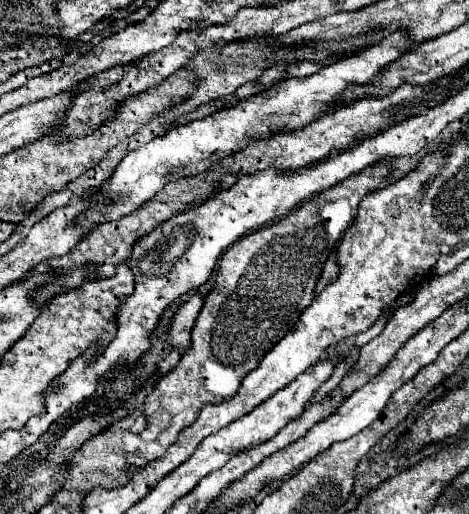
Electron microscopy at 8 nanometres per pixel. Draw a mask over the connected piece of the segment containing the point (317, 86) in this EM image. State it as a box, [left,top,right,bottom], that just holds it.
[76,29,414,227]

